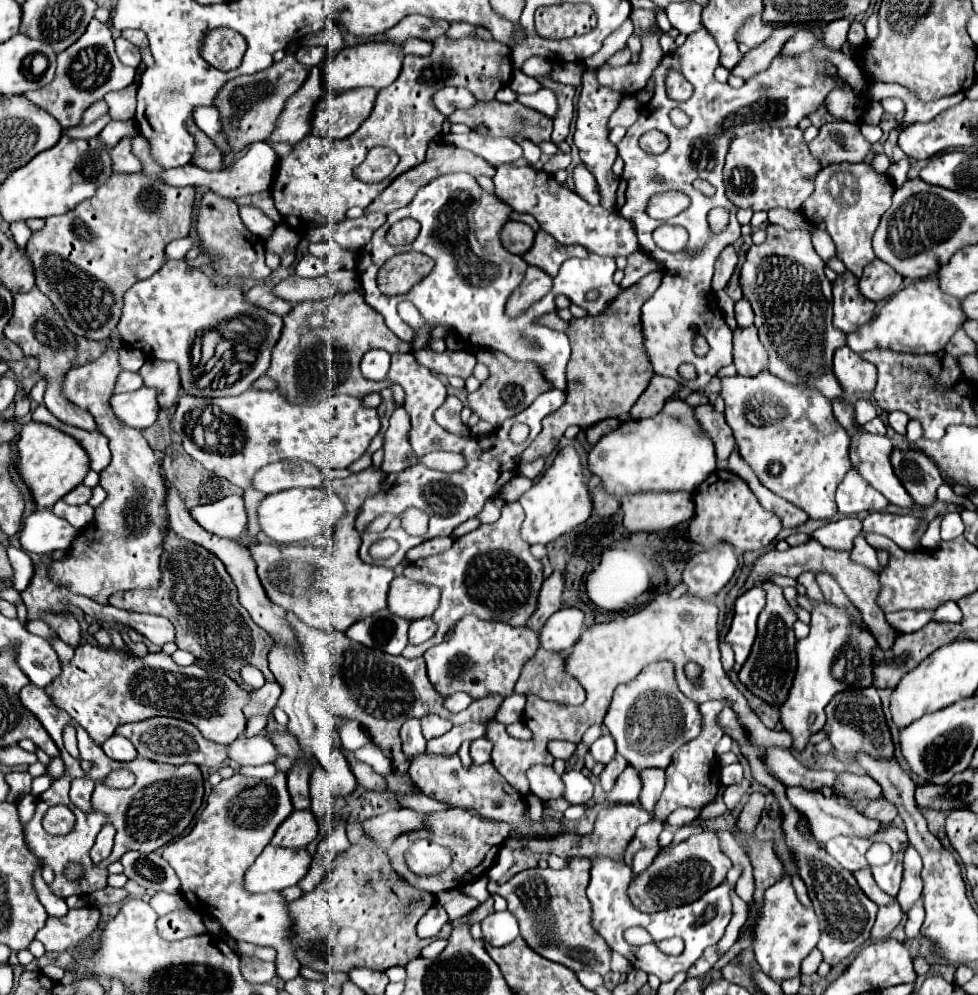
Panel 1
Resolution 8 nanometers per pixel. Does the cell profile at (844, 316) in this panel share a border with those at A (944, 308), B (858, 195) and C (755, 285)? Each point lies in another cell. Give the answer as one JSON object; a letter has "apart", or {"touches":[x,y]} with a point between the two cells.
{"A":{"touches":[861,325]},"B":{"touches":[852,272]},"C":{"touches":[832,311]}}

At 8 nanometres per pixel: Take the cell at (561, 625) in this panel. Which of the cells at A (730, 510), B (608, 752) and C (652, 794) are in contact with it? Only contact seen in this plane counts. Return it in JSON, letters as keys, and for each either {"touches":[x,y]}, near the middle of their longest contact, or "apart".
{"A":"apart","B":"apart","C":"apart"}

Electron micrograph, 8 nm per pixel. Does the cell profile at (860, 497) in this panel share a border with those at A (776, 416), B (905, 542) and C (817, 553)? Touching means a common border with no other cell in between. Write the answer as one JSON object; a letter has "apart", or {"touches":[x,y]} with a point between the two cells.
{"A":{"touches":[836,489]},"B":{"touches":[871,512]},"C":"apart"}

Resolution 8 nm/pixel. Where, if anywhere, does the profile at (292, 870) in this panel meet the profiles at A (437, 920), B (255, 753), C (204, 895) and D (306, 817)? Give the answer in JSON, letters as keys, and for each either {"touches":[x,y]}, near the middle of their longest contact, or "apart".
{"A":"apart","B":"apart","C":{"touches":[247,869]},"D":{"touches":[286,847]}}

